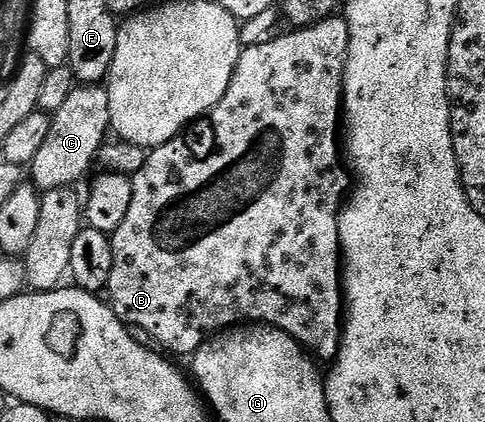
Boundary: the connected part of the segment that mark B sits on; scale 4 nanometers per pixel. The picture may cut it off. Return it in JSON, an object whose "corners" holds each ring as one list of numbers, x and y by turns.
{"corners":[[332,16,312,26,295,28,290,32,292,34,280,33,261,44,243,46,240,49,237,68,229,80,229,88,225,88,225,96,221,96,219,103,206,116,196,118,182,134,154,147,148,153,145,168,138,170,131,178,133,200,129,204,129,213,121,223,121,228,117,228,115,233,110,235,113,272,109,272,109,284,105,294,111,309,123,321,124,326,134,328,140,335,148,334,152,343,160,342,155,344,164,351,172,350,167,351,172,355,190,356,199,350,208,338,221,330,240,324,275,326,293,335,308,354,320,363,324,362,323,364,334,362,339,354,345,321,339,215,341,203,349,190,349,170,341,157,341,115,343,73,349,52,349,24,346,17]]}

